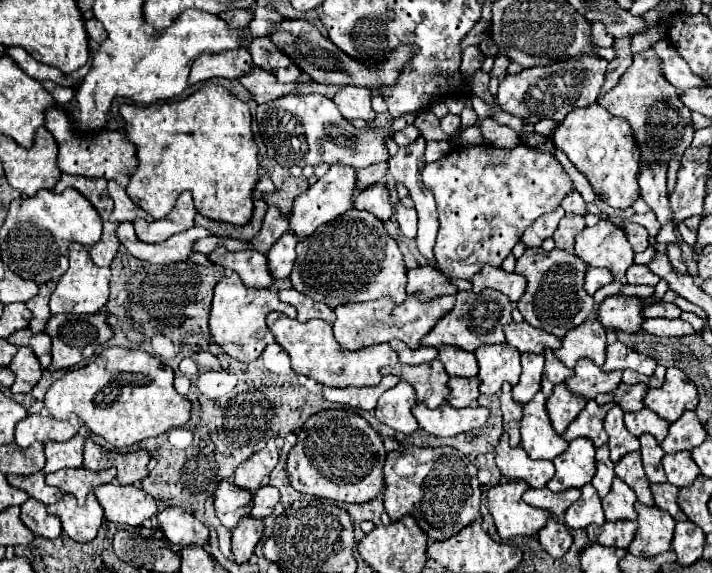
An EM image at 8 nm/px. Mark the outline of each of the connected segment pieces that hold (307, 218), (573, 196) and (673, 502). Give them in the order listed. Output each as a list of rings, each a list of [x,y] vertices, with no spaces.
[[[332,166],[324,178],[320,178],[314,186],[310,186],[304,194],[300,194],[294,200],[294,208],[290,214],[290,230],[298,236],[308,236],[312,234],[320,224],[330,222],[332,218],[344,214],[346,210],[352,208],[354,194],[356,194],[356,170],[348,166]]]
[[[574,188],[564,200],[562,200],[562,208],[566,210],[566,212],[574,212],[574,214],[584,214],[584,210],[586,210],[586,204],[584,204],[584,200],[582,200],[582,196],[580,196],[580,192]]]
[[[664,482],[664,484],[652,484],[650,488],[654,494],[654,504],[658,508],[670,512],[676,522],[686,520],[686,514],[678,506],[678,488],[676,486],[670,486],[668,482]]]

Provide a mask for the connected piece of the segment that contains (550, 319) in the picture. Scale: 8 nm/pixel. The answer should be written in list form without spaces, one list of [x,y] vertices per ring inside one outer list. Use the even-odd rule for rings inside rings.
[[[526,250],[516,262],[516,272],[524,274],[528,280],[524,296],[516,302],[524,320],[536,328],[556,334],[558,338],[564,338],[568,330],[580,326],[594,310],[594,298],[584,290],[586,270],[588,264],[574,252],[566,252],[564,260],[556,260],[548,252]]]

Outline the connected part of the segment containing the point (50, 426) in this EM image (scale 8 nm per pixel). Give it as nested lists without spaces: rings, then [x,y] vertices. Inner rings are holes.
[[[48,412],[40,414],[28,414],[24,420],[16,426],[16,444],[20,448],[28,448],[32,442],[64,442],[72,438],[80,428],[78,416],[70,414],[66,420],[56,420]]]

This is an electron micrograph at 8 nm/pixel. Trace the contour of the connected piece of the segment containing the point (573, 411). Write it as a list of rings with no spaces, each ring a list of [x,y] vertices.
[[[562,382],[554,388],[554,394],[546,402],[546,410],[550,414],[550,422],[558,434],[564,434],[568,424],[578,416],[578,412],[586,406],[588,400],[584,400],[578,394],[572,394],[568,386]]]

